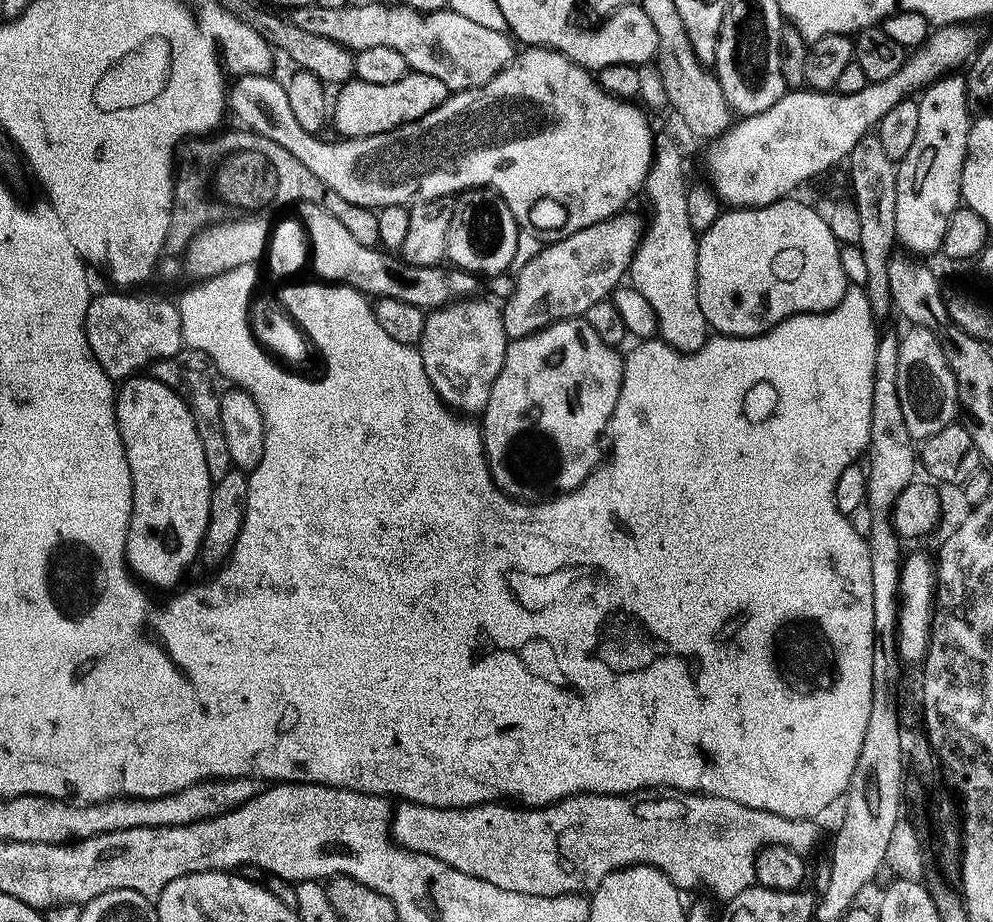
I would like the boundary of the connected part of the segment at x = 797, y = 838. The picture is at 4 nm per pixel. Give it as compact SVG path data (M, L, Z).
M671 790L637 792L635 796L571 796L548 808L509 806L504 802L477 808L427 808L404 802L399 807L392 818L392 838L407 852L433 856L462 874L470 874L470 878L498 886L498 890L542 898L592 894L610 874L639 866L656 868L681 890L700 888L705 884L714 895L721 896L721 901L727 902L757 887L756 856L759 852L765 848L785 848L809 854L820 840L816 820L778 818L778 814L750 810L726 798Z

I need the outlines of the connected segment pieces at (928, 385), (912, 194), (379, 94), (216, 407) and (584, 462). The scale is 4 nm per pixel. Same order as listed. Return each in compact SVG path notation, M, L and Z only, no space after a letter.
M909 327L907 331L903 333L898 354L898 398L902 398L906 430L910 430L913 441L923 442L957 423L962 412L960 395L958 382L938 338L925 328Z
M949 74L942 80L935 80L929 88L924 89L918 100L920 109L918 110L918 138L914 142L914 146L910 150L910 154L906 154L906 158L899 161L898 164L898 218L896 219L896 239L901 245L905 244L909 248L911 255L916 258L928 258L924 256L932 256L935 252L939 253L944 246L946 238L946 230L950 226L950 218L954 218L954 214L962 206L964 195L962 194L962 174L966 166L966 158L968 157L968 147L970 146L970 134L972 133L972 125L974 123L973 109L968 106L968 82L963 75Z
M412 72L402 82L396 82L394 86L370 86L370 82L362 82L354 79L351 83L343 85L339 89L340 97L337 95L334 100L334 128L341 137L349 140L361 140L378 134L393 132L395 128L403 128L406 124L413 124L426 114L430 114L448 101L450 91L437 78L427 77L426 74Z
M182 350L176 356L157 360L151 365L150 372L154 379L177 392L187 402L198 426L198 438L202 438L202 454L206 454L206 470L210 470L210 478L213 482L226 478L234 471L234 465L230 458L230 446L226 446L226 434L222 434L222 392L216 389L218 373L212 359L201 352Z
M581 318L579 320L563 320L560 324L552 324L549 328L544 328L540 332L536 332L532 336L526 337L525 340L513 340L509 343L508 353L506 354L506 362L502 366L502 374L498 374L498 382L494 382L494 390L490 394L490 402L487 408L482 413L482 431L484 433L484 450L486 453L486 459L489 468L492 469L492 480L496 483L497 488L504 493L505 496L510 500L515 500L522 504L539 504L545 498L559 498L562 496L568 496L572 492L577 492L585 482L590 479L595 469L601 467L606 460L606 452L604 456L604 435L609 435L610 429L612 428L612 419L616 417L616 407L620 401L620 395L622 394L622 386L624 385L624 362L625 357L619 356L621 353L610 347L606 342L602 342L602 338L598 338L598 334L594 334L594 330L588 325L587 319Z

